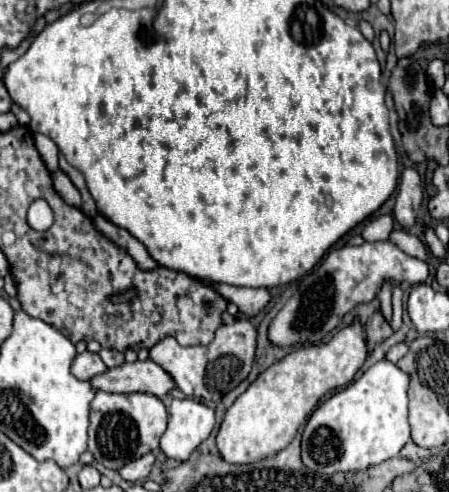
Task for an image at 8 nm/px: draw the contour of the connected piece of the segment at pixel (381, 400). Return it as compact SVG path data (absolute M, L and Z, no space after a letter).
M378 361L370 369L362 373L360 379L334 393L328 401L324 401L308 419L306 429L302 433L302 463L316 473L334 475L348 471L362 471L374 465L380 465L392 457L398 457L400 449L410 441L410 425L408 425L408 375L400 371L390 361Z

